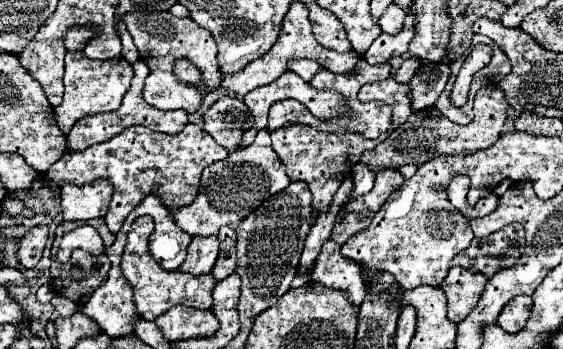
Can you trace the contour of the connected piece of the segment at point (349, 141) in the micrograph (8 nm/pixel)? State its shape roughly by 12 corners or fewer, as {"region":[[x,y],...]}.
{"region":[[305,124],[271,132],[291,180],[305,180],[313,212],[377,140]]}

